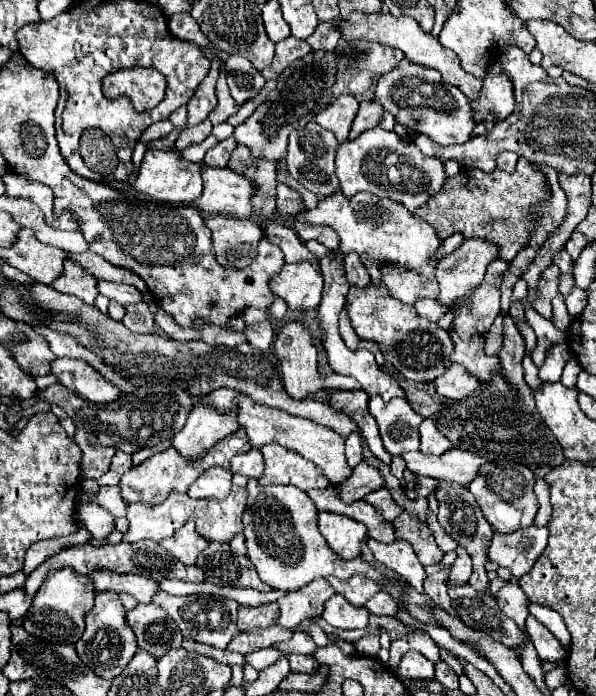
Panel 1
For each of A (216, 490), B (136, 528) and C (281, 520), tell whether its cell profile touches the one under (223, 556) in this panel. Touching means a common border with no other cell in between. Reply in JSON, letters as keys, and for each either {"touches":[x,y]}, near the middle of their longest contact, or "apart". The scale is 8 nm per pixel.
{"A":"apart","B":{"touches":[219,541]},"C":{"touches":[257,572]}}

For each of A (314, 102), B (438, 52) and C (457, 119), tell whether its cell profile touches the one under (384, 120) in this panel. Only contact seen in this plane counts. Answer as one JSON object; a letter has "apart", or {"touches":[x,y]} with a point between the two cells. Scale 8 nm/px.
{"A":"apart","B":"apart","C":{"touches":[386,110]}}

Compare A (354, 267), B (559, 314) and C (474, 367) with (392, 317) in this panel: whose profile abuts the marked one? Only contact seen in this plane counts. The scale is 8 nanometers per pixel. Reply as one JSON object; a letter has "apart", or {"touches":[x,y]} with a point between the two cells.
{"A":{"touches":[361,286]},"B":"apart","C":{"touches":[453,348]}}

